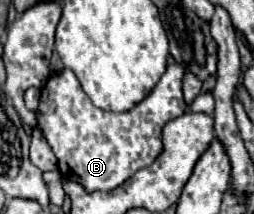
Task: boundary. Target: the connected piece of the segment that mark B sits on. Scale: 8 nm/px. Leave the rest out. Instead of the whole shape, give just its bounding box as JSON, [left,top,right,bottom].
[37,62,187,190]

